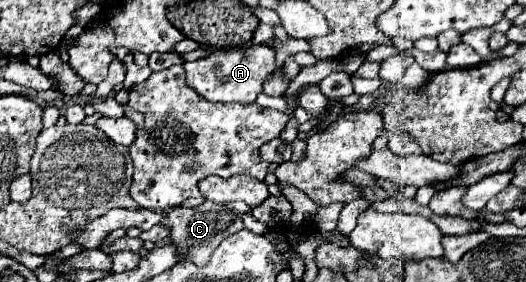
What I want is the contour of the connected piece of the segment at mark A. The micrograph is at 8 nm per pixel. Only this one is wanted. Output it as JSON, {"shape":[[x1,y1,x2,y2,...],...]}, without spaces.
{"shape":[[247,44,239,48,213,50,209,56,195,62,185,62,183,66,187,70,187,86,191,86,205,100,223,104,239,102,247,106,255,102,263,90,263,82,275,70,275,52,265,44]]}

